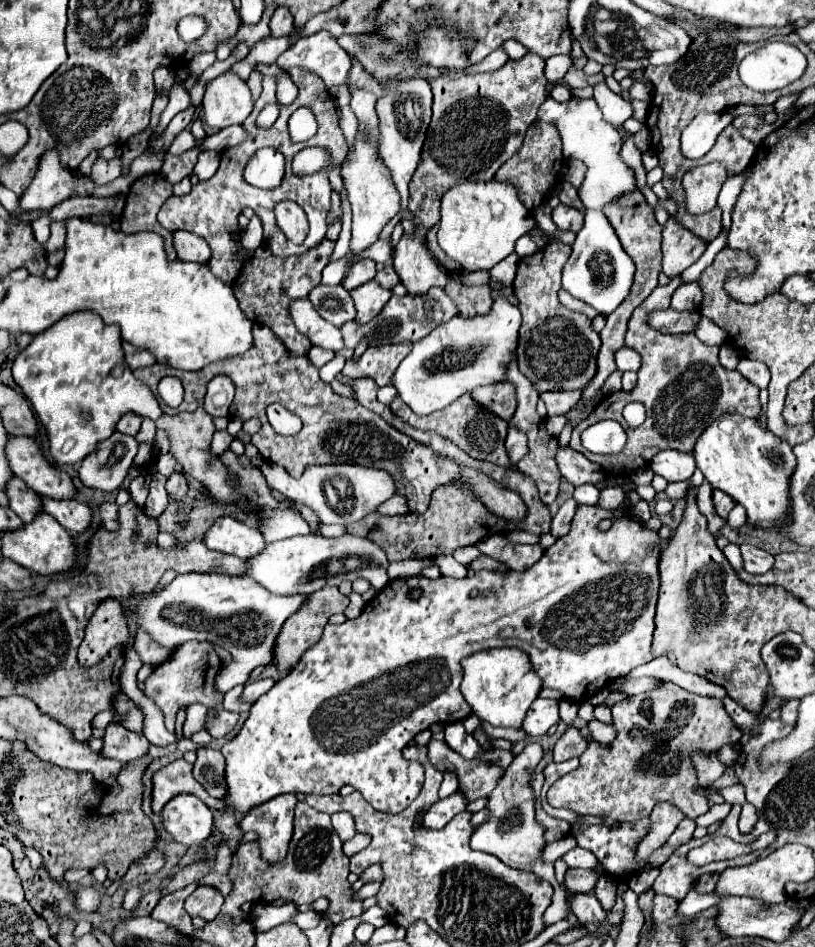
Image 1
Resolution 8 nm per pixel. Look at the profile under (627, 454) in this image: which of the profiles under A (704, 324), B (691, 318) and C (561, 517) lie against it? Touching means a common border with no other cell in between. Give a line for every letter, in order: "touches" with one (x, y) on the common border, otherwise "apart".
A: touches (703, 341)
B: touches (661, 331)
C: apart

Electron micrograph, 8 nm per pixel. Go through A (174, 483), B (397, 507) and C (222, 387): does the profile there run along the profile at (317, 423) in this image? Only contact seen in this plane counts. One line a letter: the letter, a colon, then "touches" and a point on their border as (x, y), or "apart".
A: apart
B: touches (405, 500)
C: touches (234, 387)

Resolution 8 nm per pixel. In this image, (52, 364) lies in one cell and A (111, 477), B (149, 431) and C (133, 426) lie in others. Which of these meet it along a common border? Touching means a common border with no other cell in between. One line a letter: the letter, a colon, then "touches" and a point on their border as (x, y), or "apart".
A: touches (96, 448)
B: touches (149, 417)
C: touches (125, 413)

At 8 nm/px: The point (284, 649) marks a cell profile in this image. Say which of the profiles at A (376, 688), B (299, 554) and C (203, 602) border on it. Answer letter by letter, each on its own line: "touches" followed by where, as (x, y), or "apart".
A: touches (306, 651)
B: touches (322, 587)
C: touches (281, 627)

